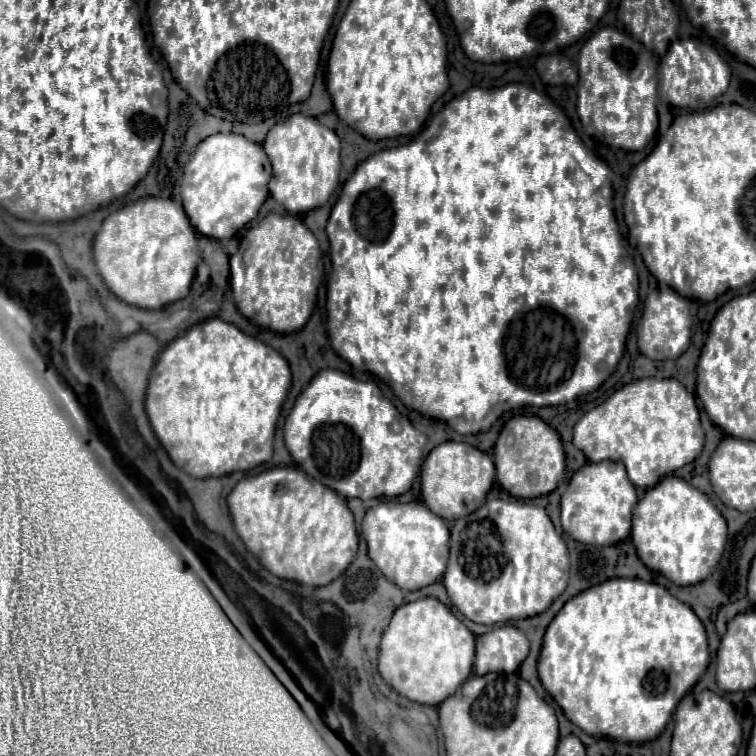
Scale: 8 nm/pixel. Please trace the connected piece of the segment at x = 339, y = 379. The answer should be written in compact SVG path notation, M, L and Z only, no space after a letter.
M321 370L303 388L285 420L285 444L299 468L345 498L371 500L405 494L411 490L421 466L421 450L427 436L413 428L413 424L403 418L385 396L377 394L381 394L381 390L375 382L361 382L339 370Z

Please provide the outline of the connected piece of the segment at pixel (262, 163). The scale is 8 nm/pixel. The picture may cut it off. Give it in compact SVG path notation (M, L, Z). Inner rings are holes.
M231 132L205 138L195 148L177 186L181 188L182 204L195 230L203 236L223 240L235 236L257 216L269 196L267 182L271 177L272 167L263 146Z

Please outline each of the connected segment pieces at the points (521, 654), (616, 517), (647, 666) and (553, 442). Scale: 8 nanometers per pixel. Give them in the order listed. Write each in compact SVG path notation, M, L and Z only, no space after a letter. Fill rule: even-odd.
M501 626L477 636L475 674L515 672L529 654L529 640L515 626Z
M603 460L587 462L579 468L567 492L561 498L561 526L563 530L581 544L591 546L609 546L625 540L631 532L631 510L637 502L637 490L629 482L625 466L621 462Z
M611 578L603 584L591 586L579 592L577 596L573 596L551 620L551 624L545 630L541 654L539 654L539 680L545 686L545 690L553 696L553 700L563 708L565 716L583 732L591 736L607 736L621 742L651 742L663 732L671 714L675 712L677 702L681 700L681 696L685 696L687 690L695 686L699 676L705 672L707 664L709 664L709 646L707 646L705 628L687 604L677 600L665 586L659 586L655 582L645 582L639 578Z
M539 416L511 418L493 448L497 482L515 498L537 498L553 492L565 472L565 454L559 434Z

